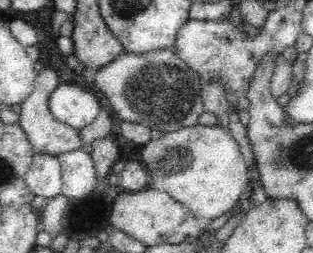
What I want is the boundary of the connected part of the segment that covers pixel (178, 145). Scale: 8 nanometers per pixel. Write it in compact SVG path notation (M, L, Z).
M198 123L141 145L139 159L149 173L149 186L168 193L203 223L228 211L249 185L248 166L238 142L224 128Z

